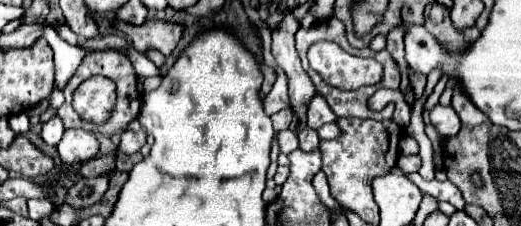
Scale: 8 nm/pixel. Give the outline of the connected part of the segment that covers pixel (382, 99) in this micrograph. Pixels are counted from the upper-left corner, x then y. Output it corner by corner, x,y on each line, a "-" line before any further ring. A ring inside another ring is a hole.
379,89
379,91
371,97
371,101
369,101
369,105
371,105
373,109
383,109
387,103
389,103
389,89

